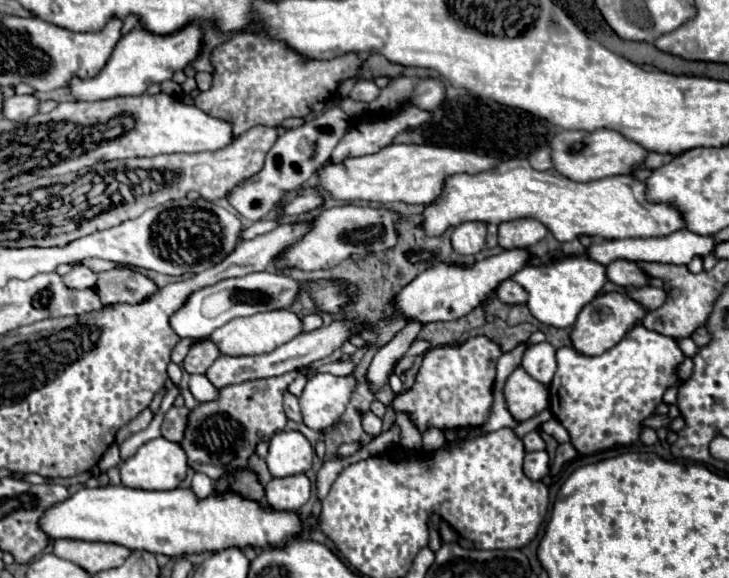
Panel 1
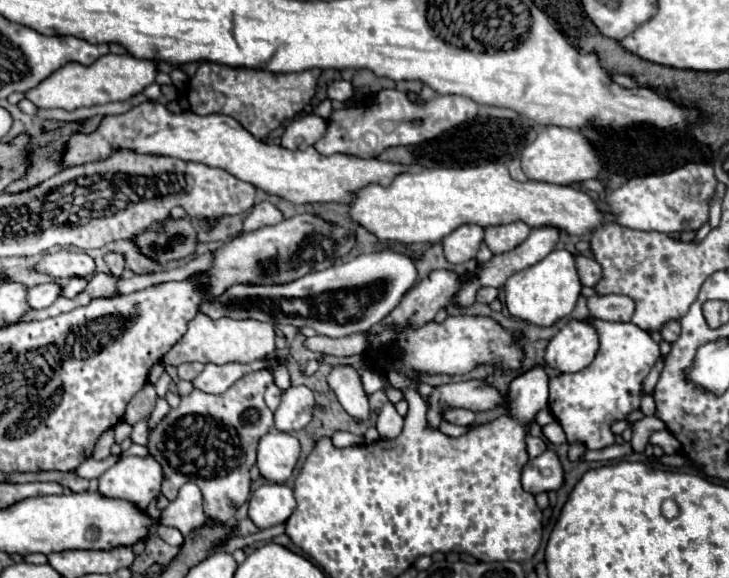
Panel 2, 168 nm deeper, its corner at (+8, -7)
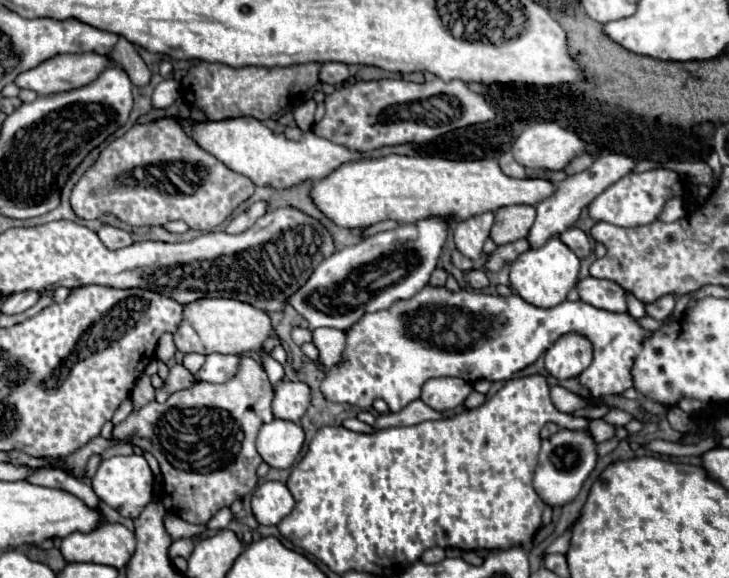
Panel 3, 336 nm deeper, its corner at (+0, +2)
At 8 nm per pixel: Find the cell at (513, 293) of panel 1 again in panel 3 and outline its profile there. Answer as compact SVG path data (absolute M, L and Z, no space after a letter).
M467 270L465 272L465 282L473 288L473 290L483 290L489 286L489 280L485 276L485 272L481 270Z

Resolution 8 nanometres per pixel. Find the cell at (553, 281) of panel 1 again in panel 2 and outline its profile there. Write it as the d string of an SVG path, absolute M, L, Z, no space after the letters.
M551 251L543 261L511 275L505 283L505 305L513 317L519 317L537 327L551 327L559 319L573 313L581 297L581 279L577 273L575 257L569 251Z

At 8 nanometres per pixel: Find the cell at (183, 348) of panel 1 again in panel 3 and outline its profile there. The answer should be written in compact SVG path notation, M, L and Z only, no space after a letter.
M201 298L197 302L185 304L183 318L173 332L173 342L179 352L199 352L199 354L243 354L243 352L259 352L265 338L273 332L271 320L265 312L245 306L245 302L237 302L231 298Z

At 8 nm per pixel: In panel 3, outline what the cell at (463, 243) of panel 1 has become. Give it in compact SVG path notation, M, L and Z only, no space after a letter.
M483 212L483 214L457 222L455 246L463 256L467 256L471 260L477 260L481 256L483 244L489 238L489 230L493 226L493 218L495 218L493 212Z

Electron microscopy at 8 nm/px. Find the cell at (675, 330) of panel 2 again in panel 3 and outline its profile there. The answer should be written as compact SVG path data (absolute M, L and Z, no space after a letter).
M665 294L661 298L657 298L655 302L645 302L645 312L647 316L655 318L655 320L661 320L661 318L667 318L673 308L675 308L675 296L673 294Z

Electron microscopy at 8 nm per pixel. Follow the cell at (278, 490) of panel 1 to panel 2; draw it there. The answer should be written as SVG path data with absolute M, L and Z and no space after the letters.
M265 483L249 501L249 517L259 529L267 529L287 521L295 507L297 501L291 487L283 483Z

